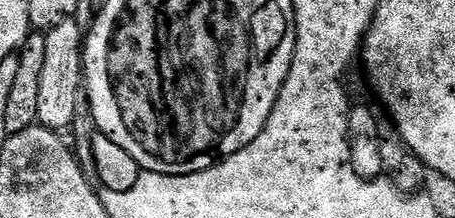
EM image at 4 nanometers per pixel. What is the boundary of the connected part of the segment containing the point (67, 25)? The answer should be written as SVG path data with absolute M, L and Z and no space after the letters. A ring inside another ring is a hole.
M69 18L56 24L56 28L45 31L45 36L44 72L40 76L40 112L37 125L55 132L69 131L84 102L84 31L77 26L74 18Z

